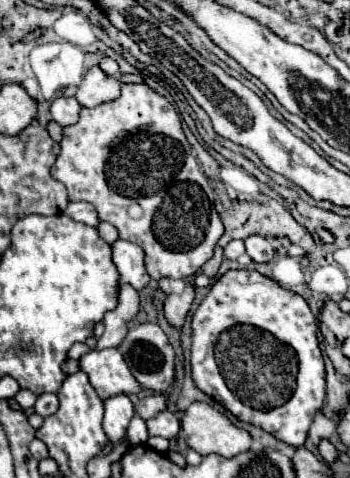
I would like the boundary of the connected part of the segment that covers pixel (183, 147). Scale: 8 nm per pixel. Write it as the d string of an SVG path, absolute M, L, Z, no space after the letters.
M123 84L121 86L121 96L115 100L115 102L105 102L105 104L99 104L95 108L81 108L81 118L75 126L67 126L63 128L63 140L61 140L61 154L57 156L57 162L53 164L51 168L51 176L55 180L59 180L61 184L65 184L67 188L67 194L69 194L69 200L71 202L89 202L95 206L99 218L103 222L109 222L113 224L117 230L119 230L119 238L123 240L129 240L129 242L135 242L143 248L145 252L145 266L147 266L147 272L151 278L155 280L161 280L163 276L169 276L169 278L191 278L193 274L197 274L201 270L201 266L213 256L213 248L217 244L217 240L223 236L223 224L221 224L221 218L209 198L209 182L197 162L197 158L191 154L191 146L183 134L183 128L181 128L181 120L179 120L179 112L163 98L159 96L157 92L153 92L149 86L145 84Z

